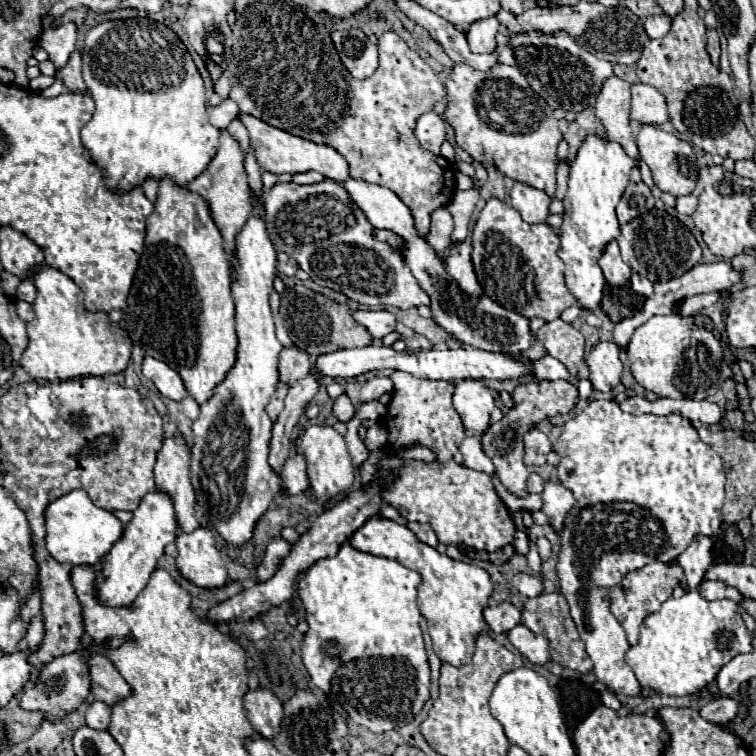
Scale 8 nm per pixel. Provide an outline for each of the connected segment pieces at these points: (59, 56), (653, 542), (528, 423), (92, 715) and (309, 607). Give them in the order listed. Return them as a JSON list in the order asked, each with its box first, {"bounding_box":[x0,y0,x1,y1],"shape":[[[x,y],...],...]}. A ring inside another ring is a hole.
[{"bounding_box":[41,22,77,68],"shape":[[[73,22],[61,24],[57,28],[47,28],[41,34],[41,46],[49,54],[49,60],[55,64],[55,68],[63,68],[75,50],[75,40],[77,40],[77,26]]]},{"bounding_box":[557,400,725,696],"shape":[[[593,400],[589,406],[565,422],[557,440],[557,454],[561,462],[559,482],[573,492],[577,506],[569,512],[565,528],[559,536],[561,550],[557,572],[561,580],[561,594],[567,598],[571,618],[587,646],[593,660],[593,674],[603,682],[609,692],[625,696],[643,696],[633,670],[625,662],[629,648],[627,636],[615,616],[609,612],[607,590],[623,576],[651,560],[671,562],[695,534],[715,536],[721,528],[721,506],[725,500],[725,472],[721,458],[697,436],[697,430],[683,416],[655,416],[655,414],[627,414],[613,400]]]},{"bounding_box":[481,380,579,496],"shape":[[[529,380],[529,382],[517,384],[511,396],[513,396],[515,406],[499,422],[491,424],[491,428],[481,436],[481,444],[483,444],[483,452],[493,460],[501,484],[517,496],[527,496],[525,482],[527,482],[529,470],[523,464],[523,436],[537,422],[557,416],[557,414],[571,412],[579,402],[579,393],[577,388],[567,380],[555,380],[555,382],[553,380]]]},{"bounding_box":[87,702,111,730],"shape":[[[91,702],[87,708],[87,726],[95,728],[95,730],[107,730],[109,722],[111,722],[111,706],[103,704],[103,702]]]},{"bounding_box":[297,542,431,734],"shape":[[[349,542],[337,556],[317,560],[297,584],[309,624],[301,658],[311,682],[341,704],[355,724],[377,734],[411,722],[429,700],[431,670],[419,628],[419,584],[419,574],[397,560],[359,552]]]}]

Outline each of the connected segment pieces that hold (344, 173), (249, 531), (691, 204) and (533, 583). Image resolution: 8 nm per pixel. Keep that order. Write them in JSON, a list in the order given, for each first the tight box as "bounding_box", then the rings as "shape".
[{"bounding_box":[237,112,349,182],"shape":[[[239,112],[237,118],[245,124],[245,128],[249,130],[249,136],[251,136],[251,146],[253,146],[253,152],[255,152],[255,158],[259,162],[259,166],[267,172],[273,172],[273,174],[283,174],[283,172],[289,172],[289,174],[295,174],[295,172],[309,172],[309,170],[315,170],[315,172],[321,172],[325,178],[331,178],[335,182],[343,182],[345,178],[349,178],[349,166],[347,166],[347,160],[335,152],[331,146],[325,146],[325,144],[315,144],[315,142],[309,142],[309,140],[303,140],[299,136],[293,136],[285,130],[279,130],[255,116],[249,116],[249,114],[243,114]]]},{"bounding_box":[189,202,283,548],"shape":[[[253,202],[253,216],[247,220],[245,228],[243,228],[241,234],[237,236],[237,256],[235,256],[237,268],[235,268],[235,280],[233,280],[233,284],[231,284],[233,298],[235,298],[235,310],[237,310],[237,314],[235,314],[237,338],[239,338],[239,344],[241,344],[241,346],[239,346],[239,350],[237,350],[237,362],[235,362],[235,366],[231,368],[231,372],[227,374],[227,378],[223,380],[223,384],[219,384],[219,388],[215,388],[215,396],[213,396],[207,404],[201,406],[201,414],[199,414],[199,418],[193,422],[193,436],[195,436],[195,438],[193,438],[193,446],[191,446],[191,466],[189,466],[191,484],[193,484],[193,488],[195,488],[197,502],[199,502],[199,506],[205,510],[205,516],[207,516],[209,524],[219,532],[219,536],[221,536],[227,544],[237,546],[237,548],[239,548],[239,546],[245,546],[245,544],[253,538],[253,530],[255,530],[257,520],[265,514],[267,506],[271,504],[271,500],[273,500],[273,496],[275,496],[275,492],[279,490],[279,484],[281,484],[281,478],[277,476],[277,472],[275,472],[275,470],[269,466],[269,462],[267,462],[267,456],[269,456],[269,442],[271,442],[271,426],[273,426],[273,422],[271,422],[271,418],[269,418],[267,412],[265,412],[265,406],[267,406],[269,398],[273,396],[273,392],[275,392],[275,388],[277,388],[277,382],[279,382],[277,362],[279,362],[279,352],[283,350],[281,342],[279,342],[277,336],[275,336],[273,314],[271,314],[271,308],[269,308],[269,292],[271,292],[273,280],[275,280],[275,262],[277,262],[277,252],[275,252],[271,240],[267,240],[267,230],[265,230],[265,224],[263,224],[263,204],[259,202],[259,208],[255,208],[255,202]]]},{"bounding_box":[675,194,697,216],"shape":[[[693,194],[679,196],[679,198],[677,198],[677,206],[675,206],[675,208],[677,208],[677,212],[691,216],[691,214],[695,212],[695,208],[697,208],[697,200],[695,200],[695,196],[693,196]]]},{"bounding_box":[513,572,543,598],"shape":[[[523,572],[513,576],[513,586],[527,598],[535,598],[543,592],[541,578],[535,578],[535,576],[529,576],[529,574],[523,574]]]}]

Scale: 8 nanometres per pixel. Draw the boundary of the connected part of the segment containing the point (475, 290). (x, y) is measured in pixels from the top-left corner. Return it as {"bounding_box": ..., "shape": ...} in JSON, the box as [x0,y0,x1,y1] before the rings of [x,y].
{"bounding_box":[447,242,483,298],"shape":[[[461,242],[451,248],[451,254],[447,258],[447,274],[471,298],[483,296],[483,290],[477,282],[477,276],[473,272],[473,264],[471,264],[471,244]]]}

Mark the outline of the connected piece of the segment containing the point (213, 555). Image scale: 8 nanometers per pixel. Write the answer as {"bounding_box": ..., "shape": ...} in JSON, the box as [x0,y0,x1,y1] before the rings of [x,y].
{"bounding_box":[177,528,227,588],"shape":[[[197,528],[191,534],[177,536],[177,570],[199,588],[221,588],[227,584],[227,568],[215,546],[209,528]]]}

